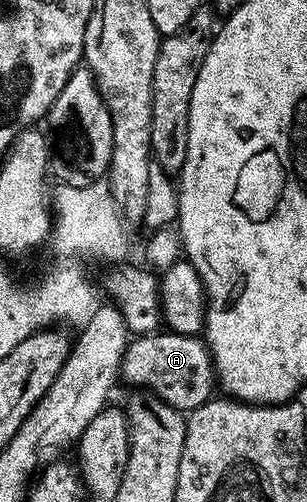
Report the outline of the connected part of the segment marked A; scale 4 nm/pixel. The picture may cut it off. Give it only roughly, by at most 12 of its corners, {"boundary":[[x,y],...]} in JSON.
{"boundary":[[199,336],[127,342],[120,379],[183,413],[216,391]]}

